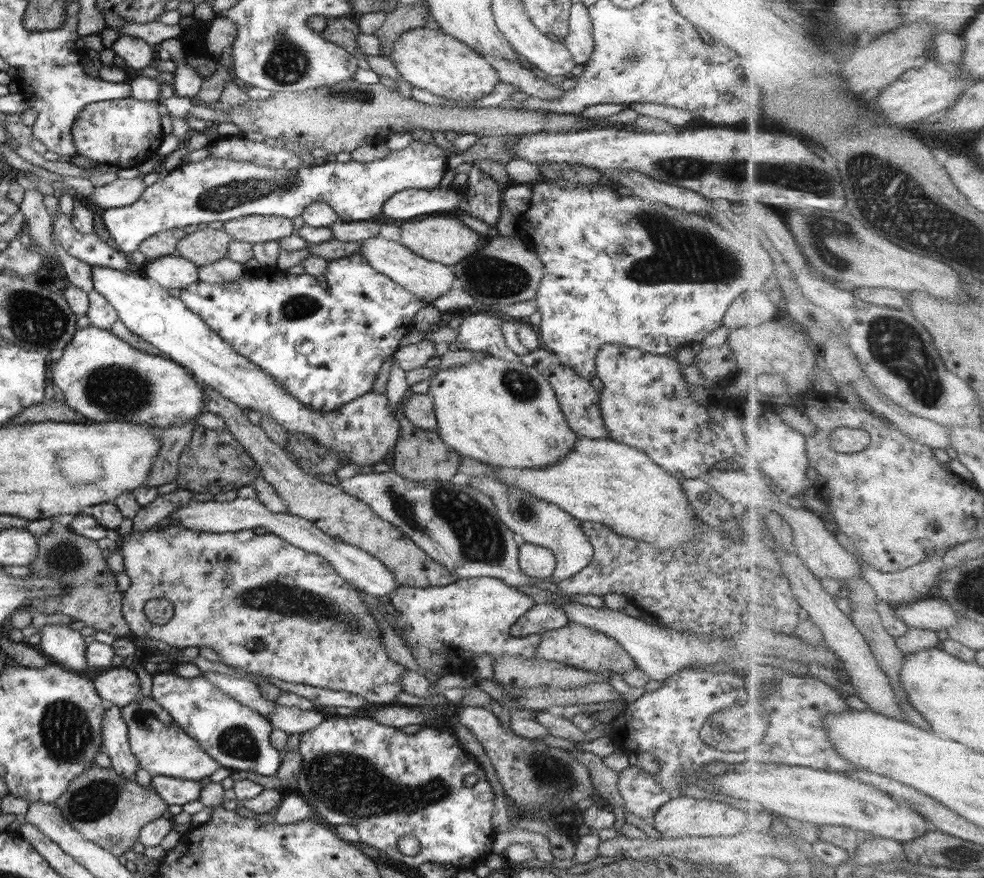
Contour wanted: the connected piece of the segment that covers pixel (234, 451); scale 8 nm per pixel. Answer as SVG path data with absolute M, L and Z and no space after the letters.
M197 425L191 441L183 448L178 458L178 476L175 482L178 489L190 490L195 494L208 492L210 484L217 484L224 493L253 486L256 478L264 478L262 471L227 428L213 430Z

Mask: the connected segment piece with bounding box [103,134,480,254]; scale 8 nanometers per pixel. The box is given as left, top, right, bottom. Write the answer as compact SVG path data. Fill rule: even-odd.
M459 134L456 140L450 140L460 152L450 154L438 147L434 142L415 140L404 149L393 150L388 157L360 163L350 159L347 163L339 162L333 158L318 161L316 164L301 163L294 170L287 168L268 168L255 162L243 160L224 160L223 158L206 157L198 162L186 162L176 169L164 173L158 182L147 186L140 200L134 204L120 208L107 208L103 215L106 230L118 245L118 250L130 254L139 249L140 244L150 236L173 228L184 228L194 224L208 224L209 222L228 222L245 216L281 216L296 218L304 209L315 202L328 203L342 221L372 221L380 214L383 204L396 192L406 189L432 190L438 188L445 171L448 169L449 156L460 154L470 148L479 138L476 134Z

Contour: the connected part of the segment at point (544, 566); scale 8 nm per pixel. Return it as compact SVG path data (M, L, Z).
M526 542L519 545L519 567L526 576L546 581L555 566L555 556L548 548Z

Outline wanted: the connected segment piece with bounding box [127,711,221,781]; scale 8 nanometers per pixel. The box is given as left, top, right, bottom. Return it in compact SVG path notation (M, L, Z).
M147 712L140 714L127 723L128 740L131 751L138 759L139 765L150 775L163 774L184 780L200 781L214 774L221 764L216 762L199 744L179 725L166 725Z

